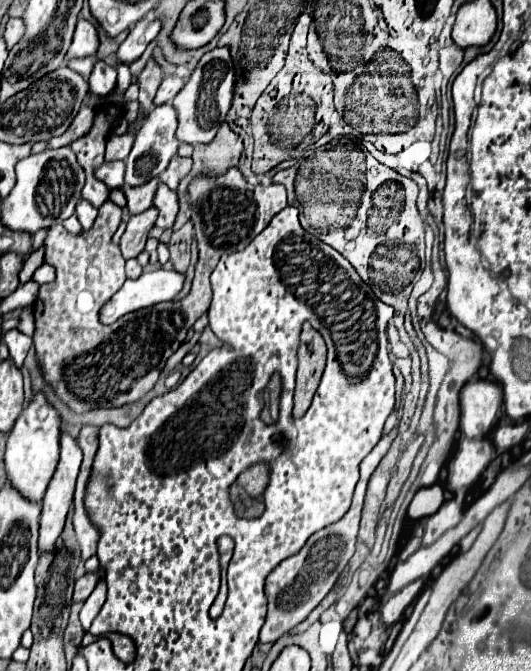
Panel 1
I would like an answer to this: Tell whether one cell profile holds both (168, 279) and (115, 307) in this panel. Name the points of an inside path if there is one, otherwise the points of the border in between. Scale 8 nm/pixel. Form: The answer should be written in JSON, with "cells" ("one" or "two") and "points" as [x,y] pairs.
{"cells":"one","points":[[125,297]]}

